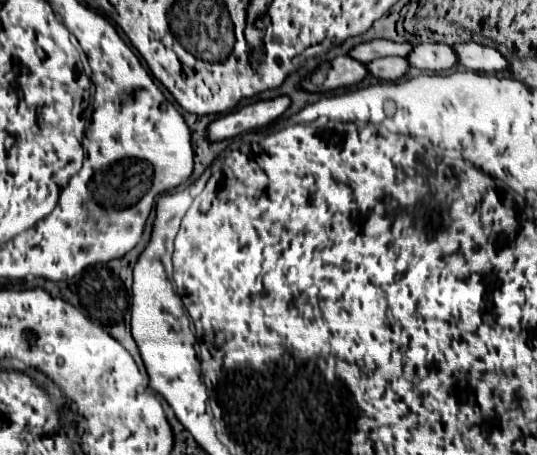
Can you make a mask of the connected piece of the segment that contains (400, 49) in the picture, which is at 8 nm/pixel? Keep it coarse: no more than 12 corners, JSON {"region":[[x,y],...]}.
{"region":[[372,39],[356,45],[348,57],[370,63],[380,57],[406,57],[410,43]]}

